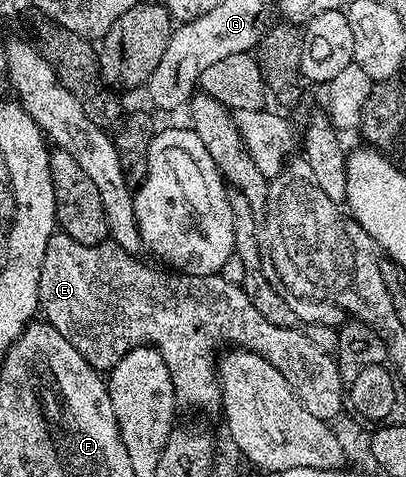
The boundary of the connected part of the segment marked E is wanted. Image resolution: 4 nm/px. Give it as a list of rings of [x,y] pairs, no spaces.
[[[57,232],[53,234],[50,244],[46,244],[46,256],[42,260],[42,276],[40,277],[40,308],[43,321],[49,322],[94,369],[111,372],[124,356],[139,346],[154,346],[159,350],[162,360],[166,360],[166,368],[170,368],[170,376],[174,384],[176,401],[184,406],[217,405],[218,398],[212,394],[188,394],[188,378],[196,386],[213,385],[214,358],[212,362],[212,345],[215,342],[229,342],[227,345],[242,350],[254,350],[258,356],[270,360],[282,376],[286,376],[286,384],[302,400],[312,415],[325,420],[333,420],[345,409],[344,385],[340,379],[340,367],[329,351],[315,346],[304,334],[303,329],[291,326],[270,324],[258,308],[246,296],[243,285],[227,282],[220,274],[194,276],[172,272],[169,278],[143,266],[137,257],[123,250],[117,242],[105,240],[96,246],[87,246],[74,240],[69,234]]]

